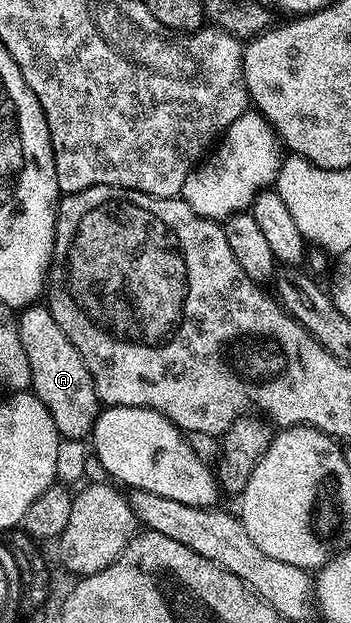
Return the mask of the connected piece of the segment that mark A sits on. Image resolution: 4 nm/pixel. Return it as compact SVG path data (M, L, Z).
M33 303L18 313L16 322L18 339L22 339L22 351L26 351L26 360L30 363L30 389L36 398L50 411L54 427L58 427L61 438L78 441L87 438L96 425L96 418L102 408L96 392L94 379L78 355L78 347L66 339L66 331L54 323L47 304Z

